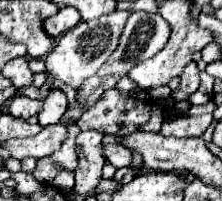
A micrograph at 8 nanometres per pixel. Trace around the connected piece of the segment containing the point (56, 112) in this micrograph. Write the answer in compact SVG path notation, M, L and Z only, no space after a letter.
M52 89L50 95L44 99L44 107L38 113L38 121L40 125L50 125L50 123L58 123L60 117L64 115L64 111L68 109L68 99L60 89Z

